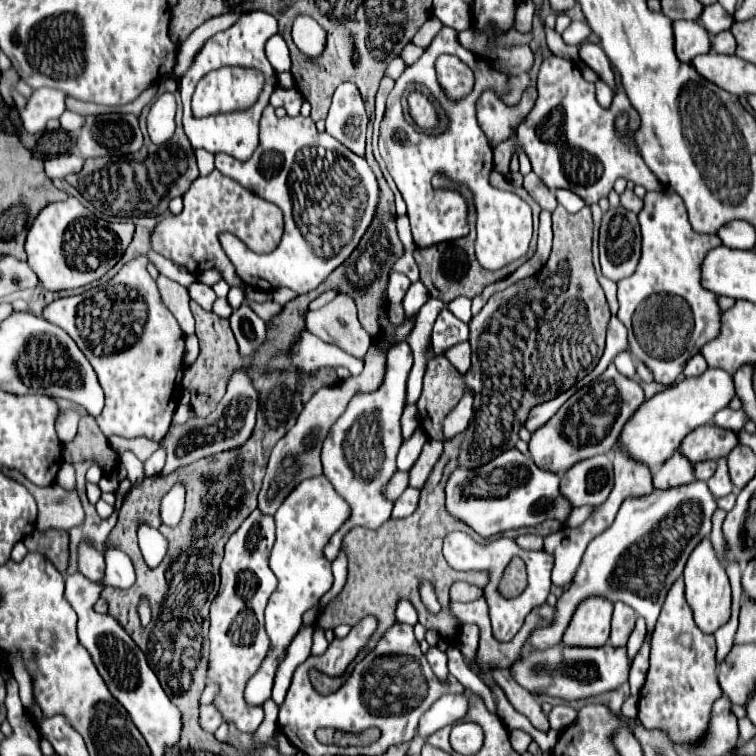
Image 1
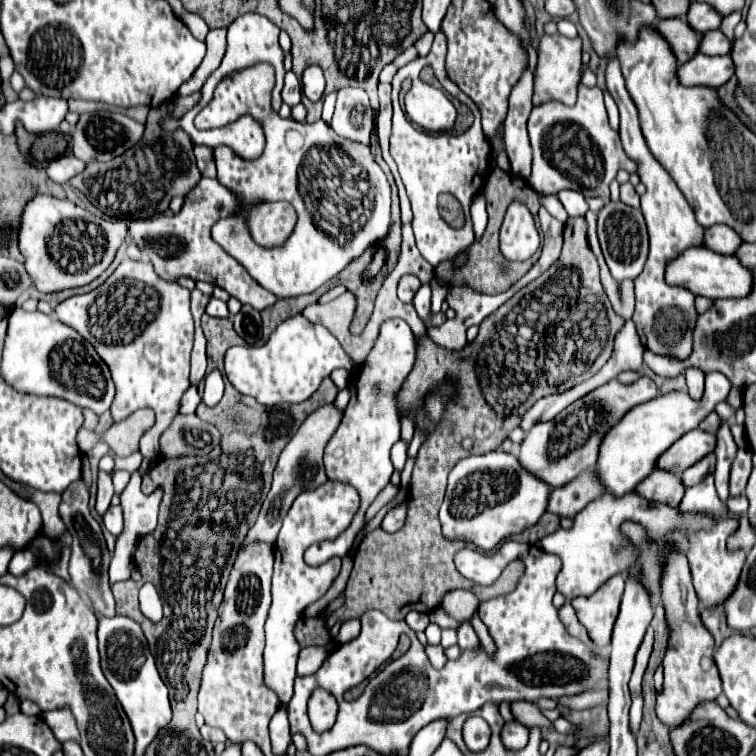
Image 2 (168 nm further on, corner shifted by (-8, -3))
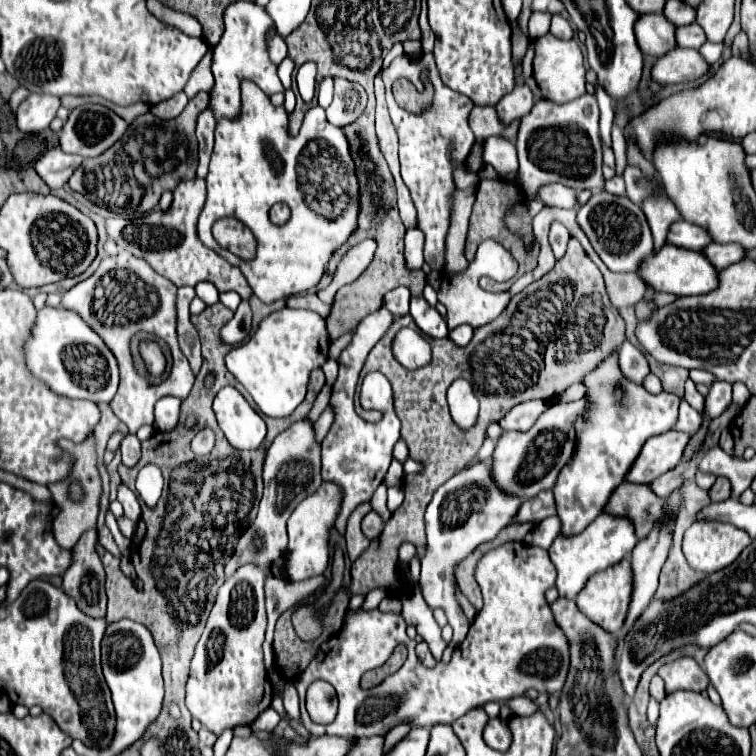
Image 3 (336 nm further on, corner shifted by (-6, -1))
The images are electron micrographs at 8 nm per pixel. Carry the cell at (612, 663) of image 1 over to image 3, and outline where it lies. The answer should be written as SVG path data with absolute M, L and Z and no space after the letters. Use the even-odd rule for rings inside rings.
M507 542L491 552L487 552L479 564L475 578L483 592L483 610L475 616L469 634L461 646L455 648L453 658L449 664L439 662L435 668L423 668L415 656L415 640L407 638L405 634L405 620L401 612L381 612L375 610L347 610L343 618L341 630L329 638L329 642L321 644L319 654L315 660L303 670L299 680L295 682L299 698L301 698L301 720L309 732L317 736L343 736L343 738L359 738L359 736L385 736L393 726L409 722L413 726L431 726L431 724L451 724L465 712L477 708L485 702L505 702L509 698L525 694L529 688L539 692L557 694L563 688L567 668L569 668L569 652L567 652L567 638L563 636L561 628L555 626L553 612L545 600L547 588L555 586L555 566L549 560L549 552L537 546L527 546L523 542ZM397 644L407 646L407 660L405 664L391 676L387 676L379 686L371 690L363 690L360 681L364 673L373 668L383 666L389 656L393 654ZM313 680L325 680L335 688L339 702L337 718L331 724L313 724L305 710L305 690Z

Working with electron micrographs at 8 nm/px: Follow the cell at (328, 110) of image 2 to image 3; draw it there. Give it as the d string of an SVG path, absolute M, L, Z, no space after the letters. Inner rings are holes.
M325 78L325 80L319 84L319 90L317 90L319 106L321 106L321 108L327 108L327 104L331 104L331 96L333 96L333 78Z

